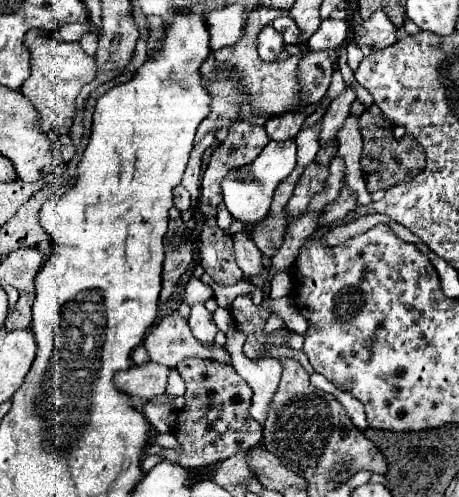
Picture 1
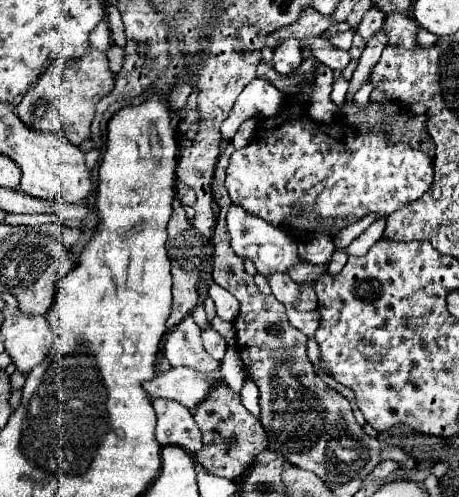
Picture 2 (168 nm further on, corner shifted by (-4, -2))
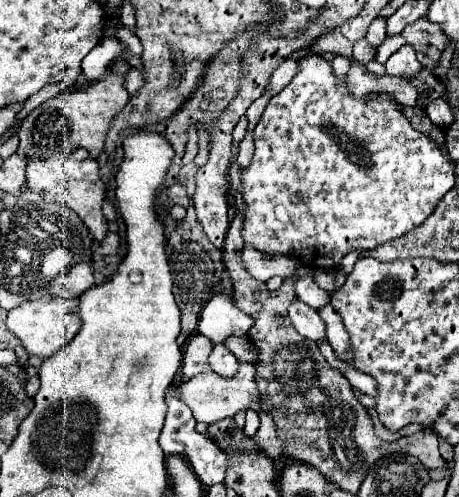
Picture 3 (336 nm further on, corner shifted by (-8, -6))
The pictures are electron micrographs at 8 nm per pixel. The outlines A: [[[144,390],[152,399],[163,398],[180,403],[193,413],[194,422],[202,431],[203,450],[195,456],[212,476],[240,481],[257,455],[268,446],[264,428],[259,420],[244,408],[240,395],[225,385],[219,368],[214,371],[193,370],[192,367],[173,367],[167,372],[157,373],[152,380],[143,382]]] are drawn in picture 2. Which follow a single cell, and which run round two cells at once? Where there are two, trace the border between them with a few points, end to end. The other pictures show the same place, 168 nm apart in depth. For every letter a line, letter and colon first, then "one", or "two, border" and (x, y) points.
A: two, border (224, 385), (220, 384), (195, 408), (194, 413)

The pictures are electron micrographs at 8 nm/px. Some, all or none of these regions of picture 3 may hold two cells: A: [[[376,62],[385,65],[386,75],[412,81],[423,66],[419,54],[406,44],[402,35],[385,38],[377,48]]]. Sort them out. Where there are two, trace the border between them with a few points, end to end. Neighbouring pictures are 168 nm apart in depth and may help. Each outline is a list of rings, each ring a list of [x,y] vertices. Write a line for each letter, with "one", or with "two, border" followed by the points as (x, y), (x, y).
A: two, border (404, 42), (387, 58), (385, 65)

